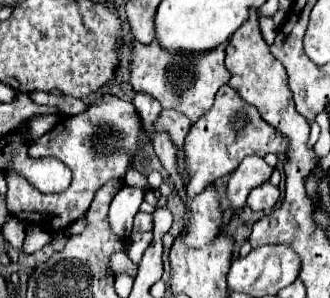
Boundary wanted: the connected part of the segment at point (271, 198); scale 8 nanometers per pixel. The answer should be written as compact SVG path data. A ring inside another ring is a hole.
M264 182L262 186L254 188L248 194L248 206L254 212L268 212L278 204L278 200L280 200L280 190L276 186L272 186L270 182Z

